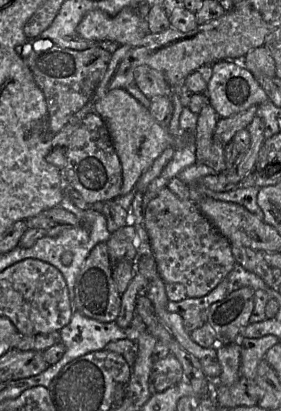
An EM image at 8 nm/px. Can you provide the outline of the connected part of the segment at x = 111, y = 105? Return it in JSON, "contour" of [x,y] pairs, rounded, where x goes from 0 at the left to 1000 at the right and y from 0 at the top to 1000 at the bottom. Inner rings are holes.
{"contour":[[[402,217],[363,241],[331,246],[335,273],[370,292],[427,387],[438,428],[431,474],[452,474],[587,363],[605,355],[619,363],[637,358],[630,338],[598,321],[598,311],[577,309],[541,285],[530,263],[512,260],[445,217]]]}

